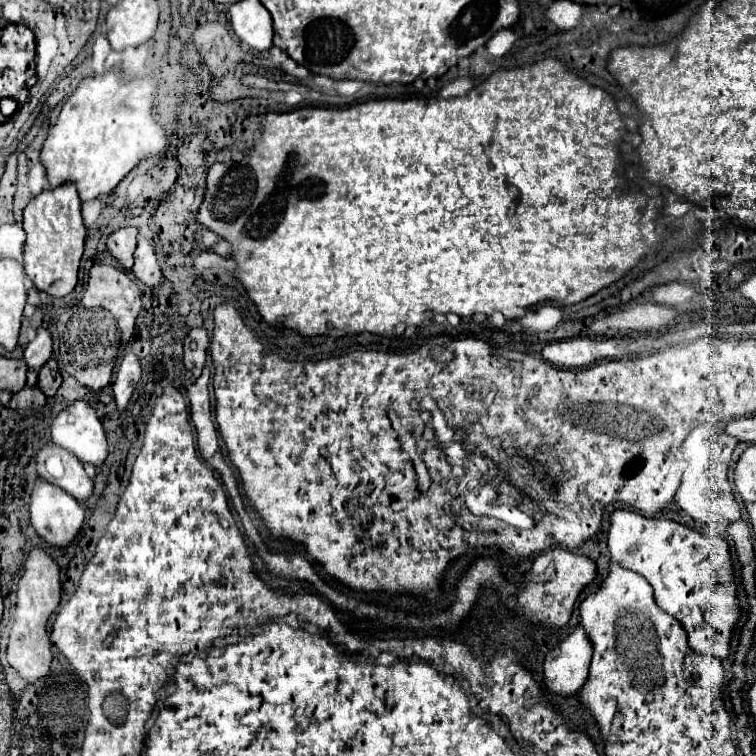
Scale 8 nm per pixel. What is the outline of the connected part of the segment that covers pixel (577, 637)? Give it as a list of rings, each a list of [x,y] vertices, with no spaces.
[[[579,622],[557,646],[553,646],[543,662],[545,684],[551,692],[569,696],[575,694],[587,680],[591,662],[591,640]]]

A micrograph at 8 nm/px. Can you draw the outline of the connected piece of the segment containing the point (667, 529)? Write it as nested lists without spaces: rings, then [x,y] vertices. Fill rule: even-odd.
[[[615,510],[611,514],[611,528],[609,528],[609,538],[607,546],[611,552],[613,560],[619,560],[625,568],[635,570],[641,574],[655,590],[655,602],[673,618],[681,622],[689,636],[689,646],[695,652],[715,656],[725,660],[729,656],[729,640],[731,632],[735,628],[735,622],[741,614],[739,600],[735,596],[737,586],[735,586],[735,576],[733,576],[733,564],[729,556],[729,544],[725,538],[719,536],[705,536],[699,534],[683,524],[671,522],[671,520],[655,520],[647,518],[639,512],[633,510]]]

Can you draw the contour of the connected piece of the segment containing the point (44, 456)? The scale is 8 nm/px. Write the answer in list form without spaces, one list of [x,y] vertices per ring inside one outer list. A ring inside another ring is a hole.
[[[45,442],[41,444],[35,462],[37,462],[37,474],[49,484],[63,488],[71,496],[75,494],[79,502],[85,502],[91,496],[93,480],[89,478],[85,466],[73,452],[59,448],[53,442]]]

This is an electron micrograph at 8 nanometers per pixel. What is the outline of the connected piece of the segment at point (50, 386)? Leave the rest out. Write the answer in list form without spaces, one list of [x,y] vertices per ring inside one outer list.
[[[55,358],[47,360],[47,364],[39,370],[37,386],[41,388],[41,392],[45,396],[53,396],[57,392],[57,388],[61,386],[61,374],[59,374],[59,366],[57,366]]]

